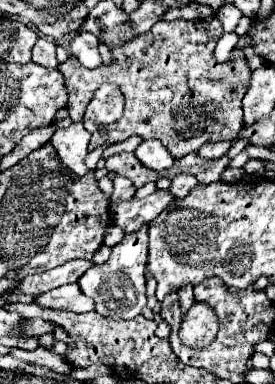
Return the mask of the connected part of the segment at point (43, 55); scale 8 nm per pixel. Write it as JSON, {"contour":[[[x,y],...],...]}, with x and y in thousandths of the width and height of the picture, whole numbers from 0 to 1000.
{"contour":[[[145,96],[131,107],[131,117],[116,122],[116,159],[145,164],[145,169],[167,169],[167,174],[211,174],[204,112],[167,102],[167,96]]]}

